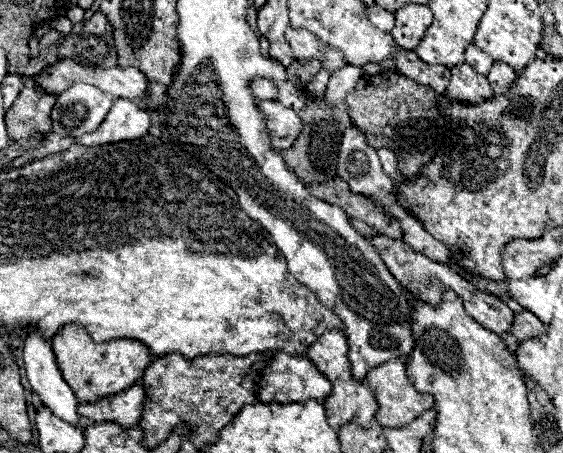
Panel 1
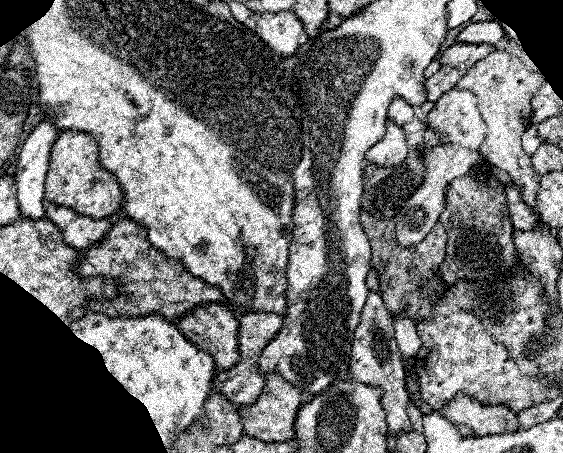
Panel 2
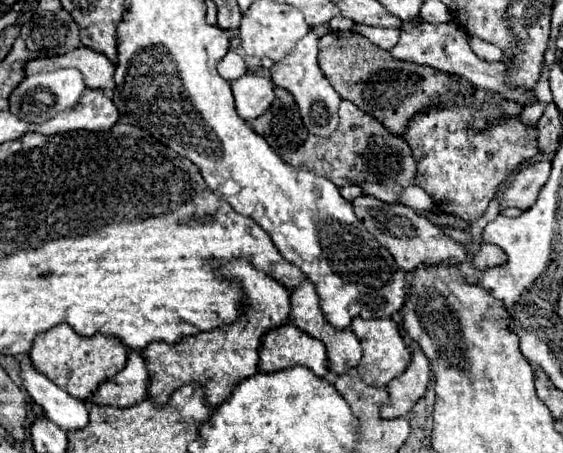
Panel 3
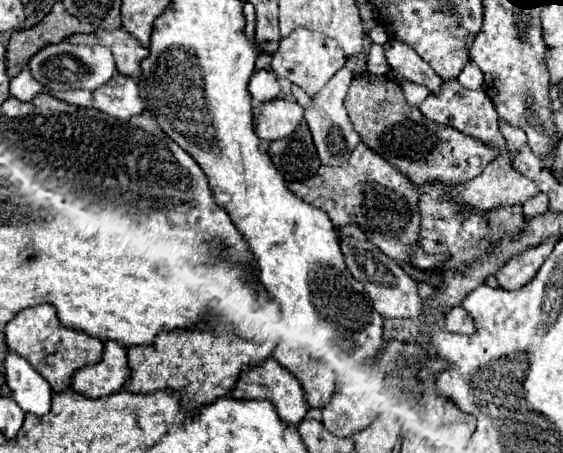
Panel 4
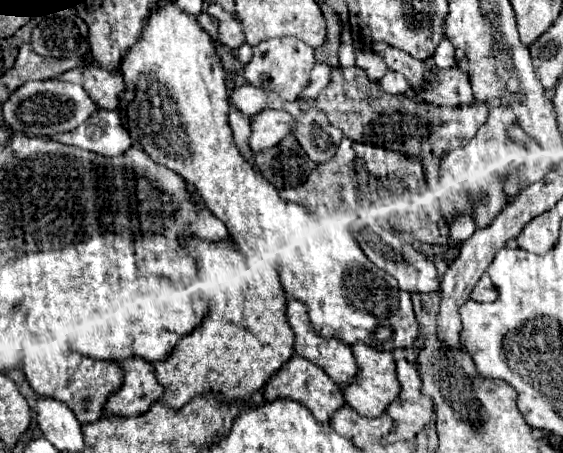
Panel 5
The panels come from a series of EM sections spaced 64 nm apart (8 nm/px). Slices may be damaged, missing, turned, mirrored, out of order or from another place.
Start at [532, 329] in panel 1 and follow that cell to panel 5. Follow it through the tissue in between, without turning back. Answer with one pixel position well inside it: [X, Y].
[485, 291]

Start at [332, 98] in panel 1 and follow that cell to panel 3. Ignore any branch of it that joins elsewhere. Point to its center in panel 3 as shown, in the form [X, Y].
[300, 74]

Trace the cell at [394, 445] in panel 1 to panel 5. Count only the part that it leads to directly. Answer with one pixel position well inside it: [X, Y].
[412, 412]

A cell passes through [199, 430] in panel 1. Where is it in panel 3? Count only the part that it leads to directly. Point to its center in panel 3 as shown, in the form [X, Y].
[219, 359]

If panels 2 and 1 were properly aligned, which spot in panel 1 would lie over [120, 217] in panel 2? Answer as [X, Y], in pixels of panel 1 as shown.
[150, 367]

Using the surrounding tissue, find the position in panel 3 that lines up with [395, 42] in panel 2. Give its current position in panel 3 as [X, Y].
[169, 26]

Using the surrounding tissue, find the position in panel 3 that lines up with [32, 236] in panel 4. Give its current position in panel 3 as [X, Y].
[30, 263]

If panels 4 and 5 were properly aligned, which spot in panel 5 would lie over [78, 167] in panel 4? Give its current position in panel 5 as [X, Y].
[71, 206]

